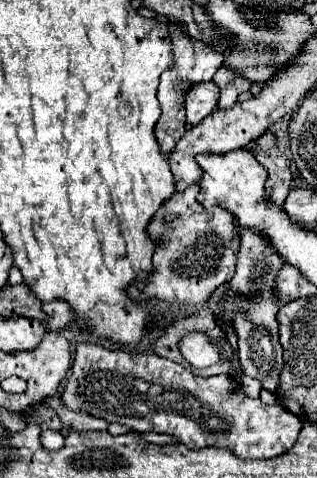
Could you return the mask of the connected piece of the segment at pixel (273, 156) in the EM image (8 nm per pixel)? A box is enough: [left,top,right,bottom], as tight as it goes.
[255,133,291,205]

